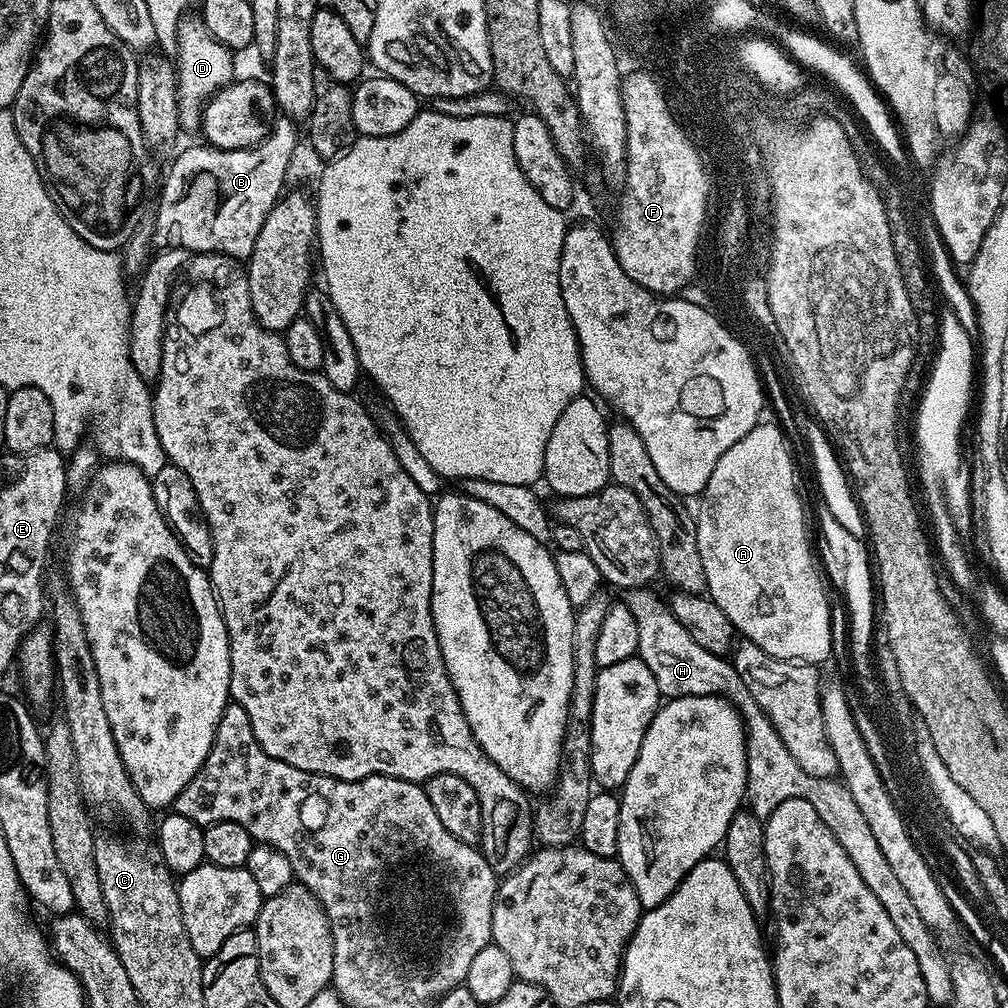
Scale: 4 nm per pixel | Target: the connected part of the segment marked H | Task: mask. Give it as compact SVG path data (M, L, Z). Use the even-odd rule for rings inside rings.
M651 587L629 589L625 593L624 603L638 622L638 652L640 660L650 666L650 674L654 674L654 682L658 682L661 697L677 700L683 696L723 696L740 712L744 719L744 732L748 736L746 746L746 804L747 807L762 821L782 806L782 802L790 802L790 798L802 798L814 806L818 818L826 822L830 834L838 838L842 850L850 862L854 862L854 870L862 874L862 882L870 886L870 894L882 902L882 910L890 914L890 922L894 922L898 934L902 934L902 942L910 946L914 958L918 958L918 970L922 970L922 982L926 982L926 994L933 1005L951 1005L952 965L949 957L944 957L940 949L938 936L928 928L922 920L913 900L906 894L897 875L893 873L886 857L879 849L865 815L859 810L847 786L836 778L806 774L798 762L794 762L794 754L786 750L786 742L778 738L778 730L774 730L774 722L754 702L754 694L750 694L750 686L742 682L742 674L733 666L731 659L710 654L703 649L686 628L674 618L671 609L666 607Z

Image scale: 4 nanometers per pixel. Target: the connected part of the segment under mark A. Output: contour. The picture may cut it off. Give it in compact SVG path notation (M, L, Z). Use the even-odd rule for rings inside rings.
M761 422L755 424L746 434L746 438L738 438L722 458L718 458L718 466L714 466L714 474L710 474L710 482L705 486L702 499L699 501L700 512L696 516L696 541L698 542L698 554L702 558L702 570L706 574L706 592L712 597L712 601L730 618L737 633L743 639L754 642L766 654L770 654L779 660L799 660L806 664L823 665L822 662L832 652L832 612L828 609L828 596L824 593L824 584L820 581L822 572L816 569L812 561L812 548L808 545L808 532L804 529L804 504L800 501L800 492L796 489L796 464L792 461L792 448L788 445L785 429L779 423L767 424Z

